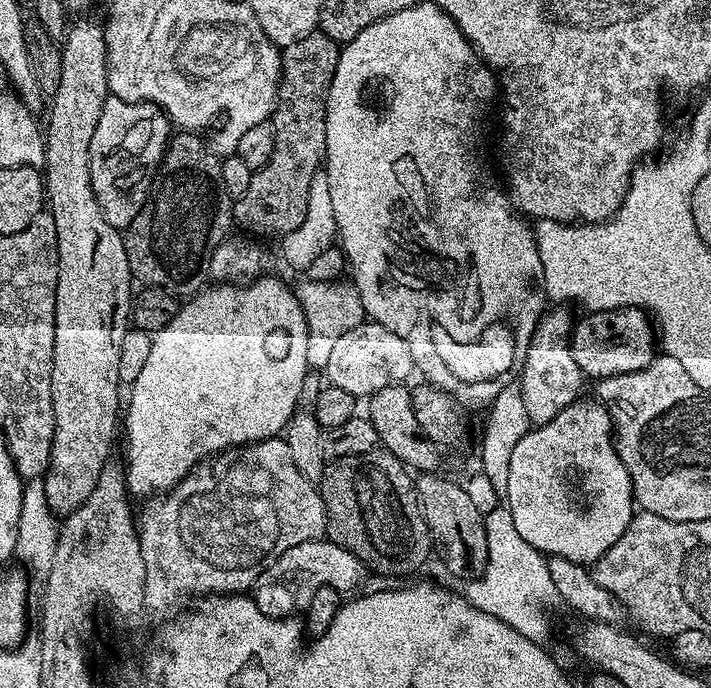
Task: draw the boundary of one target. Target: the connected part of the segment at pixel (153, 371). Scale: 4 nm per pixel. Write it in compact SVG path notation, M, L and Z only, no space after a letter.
M275 274L259 275L244 283L217 283L195 293L187 302L179 305L177 314L165 328L152 336L150 355L142 374L130 385L132 397L127 397L126 411L122 416L122 440L124 436L124 456L128 464L124 468L124 479L133 497L151 497L153 494L167 494L177 484L187 478L196 465L233 447L256 444L259 440L279 437L288 427L288 421L298 410L298 394L301 393L302 380L309 372L308 366L308 327L300 299L296 297L293 285L279 280Z

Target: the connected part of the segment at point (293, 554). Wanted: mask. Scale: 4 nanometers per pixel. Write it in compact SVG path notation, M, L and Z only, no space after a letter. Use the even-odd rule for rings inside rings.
M321 538L310 542L298 542L298 546L290 546L282 558L278 558L260 575L254 585L256 605L268 616L283 617L284 592L289 592L294 599L310 598L319 588L335 588L341 594L355 593L364 580L366 569L364 563L350 550L335 544L333 540Z

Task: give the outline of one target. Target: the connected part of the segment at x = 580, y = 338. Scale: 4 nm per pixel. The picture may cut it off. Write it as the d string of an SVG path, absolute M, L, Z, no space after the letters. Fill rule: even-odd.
M611 308L605 312L594 312L585 315L585 320L577 319L572 325L572 353L574 362L578 362L580 371L585 377L596 376L597 381L602 381L608 376L618 374L630 374L637 372L652 363L654 351L654 324L650 319L649 313L643 308Z

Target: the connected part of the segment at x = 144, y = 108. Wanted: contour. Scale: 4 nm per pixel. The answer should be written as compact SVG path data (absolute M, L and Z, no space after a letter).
M109 95L105 105L102 106L101 117L98 118L93 141L90 142L90 178L106 222L123 230L140 213L144 201L148 199L154 187L154 173L159 169L167 153L171 137L172 123L156 104L128 103L125 99Z

